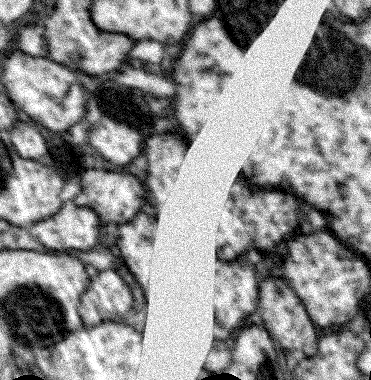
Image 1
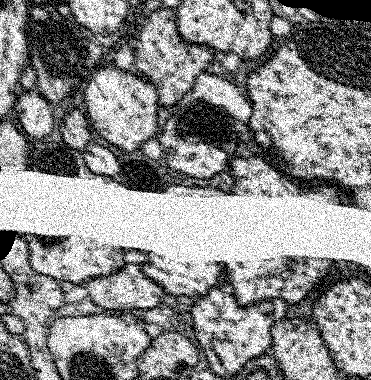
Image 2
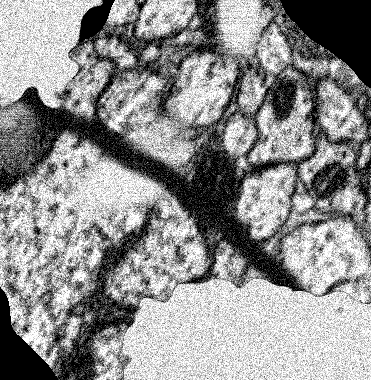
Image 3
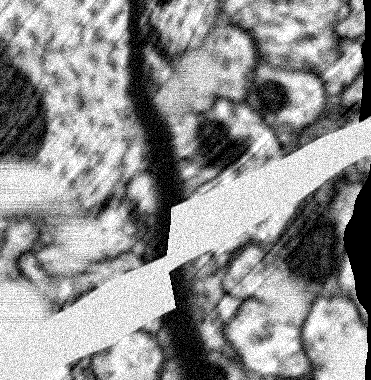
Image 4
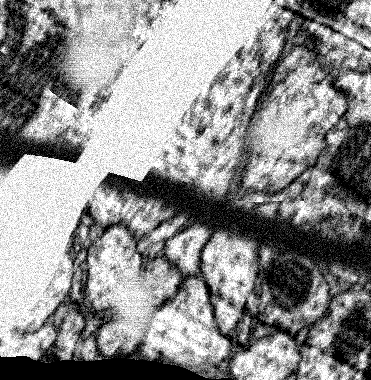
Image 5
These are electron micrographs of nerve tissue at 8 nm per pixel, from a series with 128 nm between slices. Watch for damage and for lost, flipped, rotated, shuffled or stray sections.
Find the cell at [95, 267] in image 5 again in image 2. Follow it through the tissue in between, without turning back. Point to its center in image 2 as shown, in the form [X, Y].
[123, 110]

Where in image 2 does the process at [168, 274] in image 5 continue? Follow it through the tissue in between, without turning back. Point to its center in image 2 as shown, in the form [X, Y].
[75, 130]

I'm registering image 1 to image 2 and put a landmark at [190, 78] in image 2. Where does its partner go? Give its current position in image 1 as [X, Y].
[103, 62]

